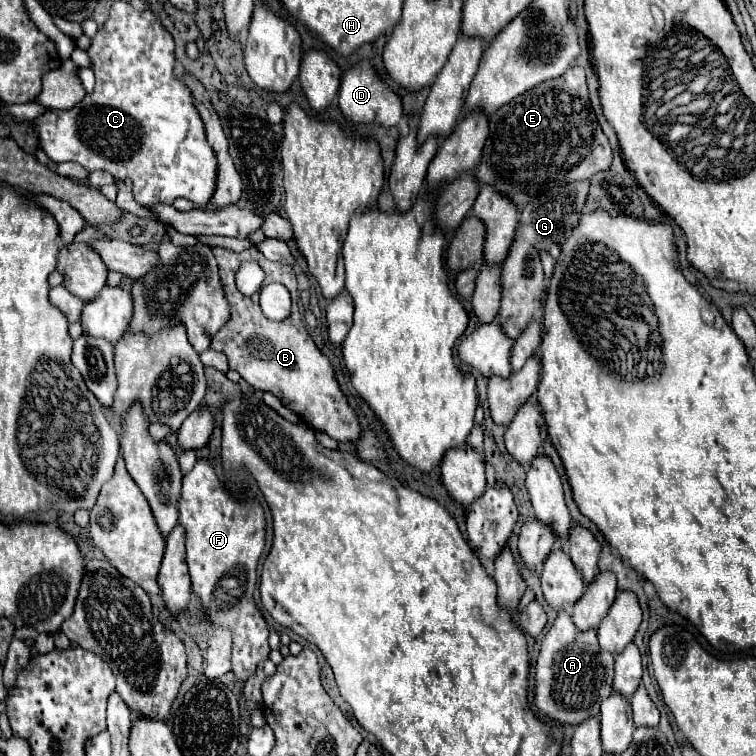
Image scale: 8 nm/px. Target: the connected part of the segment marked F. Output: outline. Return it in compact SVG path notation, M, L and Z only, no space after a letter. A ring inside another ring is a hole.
M199 459L197 465L193 467L191 473L183 477L183 491L179 499L179 525L185 529L185 539L187 539L187 565L189 565L189 575L193 583L193 593L199 597L207 621L213 629L229 629L233 633L233 649L231 649L231 673L235 681L247 681L249 677L255 675L257 667L261 661L269 659L271 647L267 643L269 629L267 623L261 615L261 611L255 605L253 591L255 591L255 567L261 557L263 545L265 545L265 515L253 497L247 501L237 501L233 499L221 485L219 477L215 475L213 467L209 461Z

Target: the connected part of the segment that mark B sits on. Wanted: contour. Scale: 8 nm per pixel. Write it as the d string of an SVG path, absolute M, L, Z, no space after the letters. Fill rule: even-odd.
M213 247L215 259L219 263L219 275L223 289L227 293L227 301L231 305L231 319L221 331L211 339L211 349L225 353L229 359L229 369L237 371L251 387L275 393L285 407L295 411L297 415L303 415L301 419L319 431L325 431L329 437L337 441L355 441L359 437L359 421L353 413L353 409L347 405L345 395L341 393L333 367L325 355L315 347L311 335L305 329L303 319L299 317L299 293L293 269L283 263L271 263L257 249L247 249L241 253ZM244 261L259 263L259 267L265 271L265 283L273 281L283 283L291 295L291 313L285 321L273 323L269 321L261 309L259 309L259 295L243 295L235 285L235 275L239 271L239 265Z

